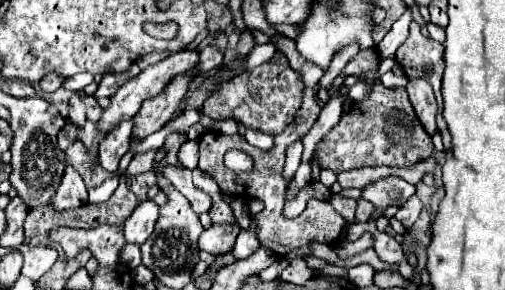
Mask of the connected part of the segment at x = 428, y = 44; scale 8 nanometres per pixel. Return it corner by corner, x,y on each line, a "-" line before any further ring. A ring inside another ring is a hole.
416,22
410,24
410,36
408,40
396,50
396,60
404,68
408,78
424,76
434,88
438,112
436,116
437,129
446,134
447,123
444,122
443,98
440,94
442,88
442,72
444,72
444,46
430,36
424,36
420,32
420,26

